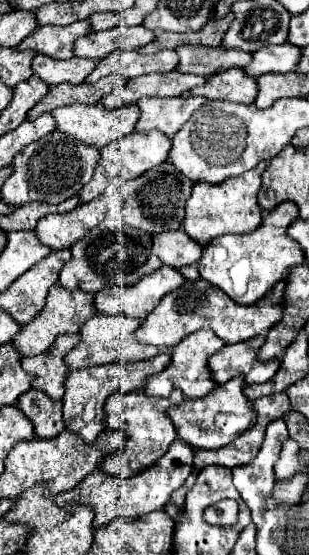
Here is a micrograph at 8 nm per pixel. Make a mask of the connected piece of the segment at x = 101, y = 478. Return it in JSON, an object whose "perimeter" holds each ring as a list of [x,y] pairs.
{"perimeter":[[[177,438],[173,442],[173,446],[169,446],[167,454],[161,460],[157,460],[153,466],[149,466],[149,470],[143,470],[137,476],[121,480],[117,476],[105,474],[103,470],[95,468],[91,474],[87,474],[81,480],[81,484],[77,484],[77,488],[67,490],[63,494],[57,494],[53,500],[59,506],[65,506],[65,504],[69,504],[73,500],[81,500],[83,504],[89,504],[95,510],[95,522],[93,522],[95,528],[111,522],[117,516],[137,518],[141,514],[163,510],[165,504],[169,502],[171,492],[177,490],[179,486],[183,486],[183,482],[191,474],[191,470],[193,470],[193,454],[195,454],[193,448],[187,442],[181,442],[181,438]]]}

